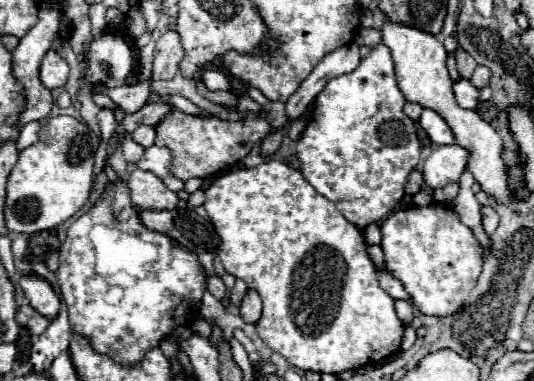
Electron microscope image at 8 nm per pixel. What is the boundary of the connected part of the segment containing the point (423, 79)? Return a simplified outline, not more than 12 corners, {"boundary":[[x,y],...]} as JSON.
{"boundary":[[384,17],[406,101],[434,109],[482,191],[508,201],[502,139],[452,93],[440,37]]}

